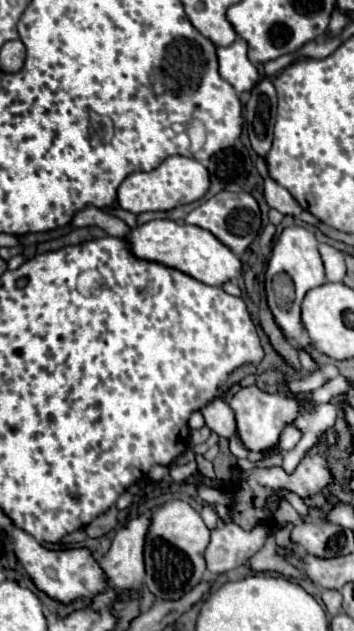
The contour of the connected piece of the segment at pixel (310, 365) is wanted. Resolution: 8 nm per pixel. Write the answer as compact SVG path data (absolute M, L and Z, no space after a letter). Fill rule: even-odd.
M298 347L298 357L300 357L300 365L302 365L302 369L304 369L306 373L314 373L314 371L318 369L318 363L314 361L314 357L312 357L306 349Z

